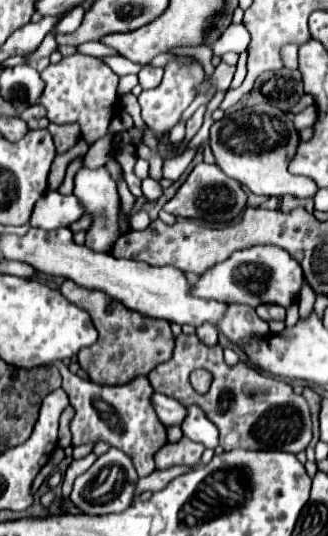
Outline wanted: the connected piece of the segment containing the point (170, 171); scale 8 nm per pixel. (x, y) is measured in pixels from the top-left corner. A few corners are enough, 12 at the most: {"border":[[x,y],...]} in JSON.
{"border":[[189,149],[165,160],[163,177],[178,180],[198,149]]}

